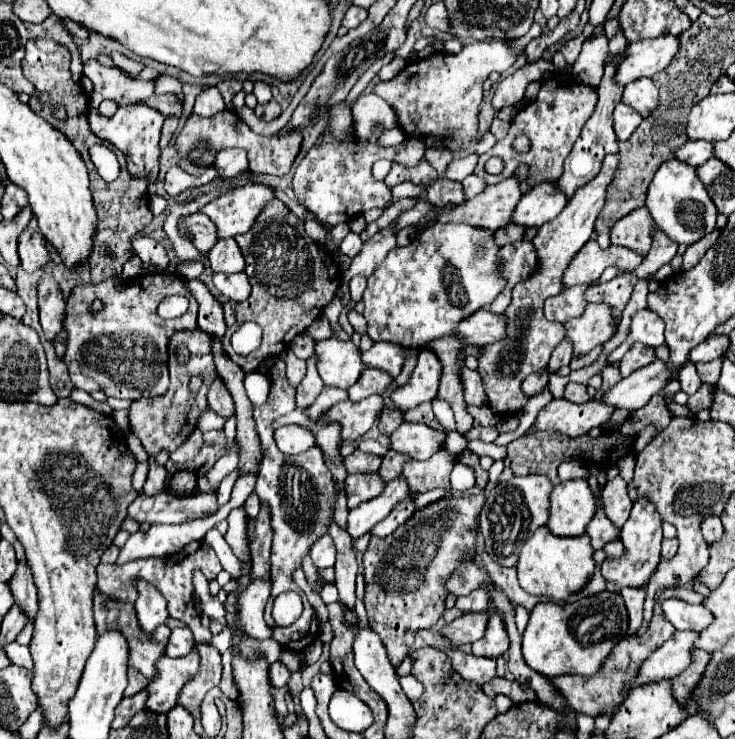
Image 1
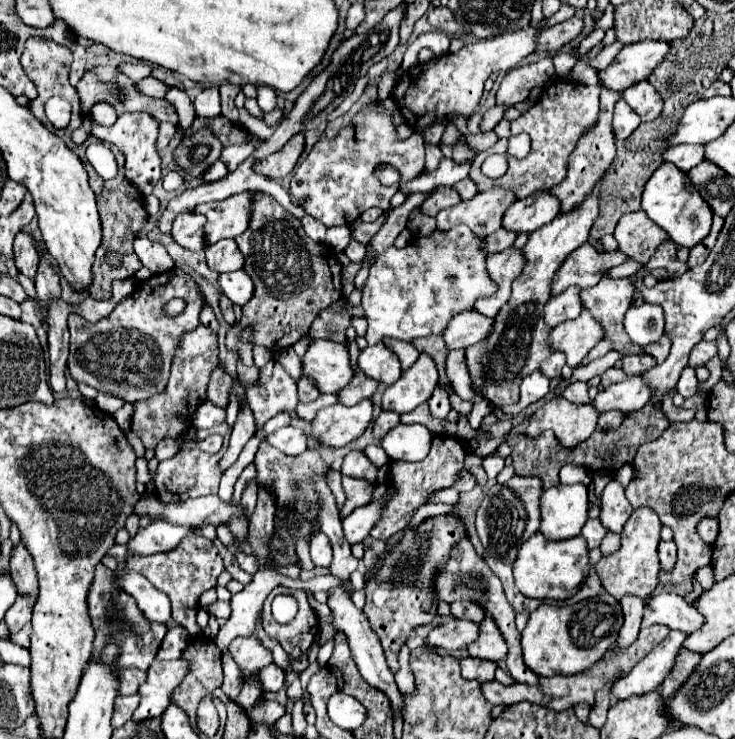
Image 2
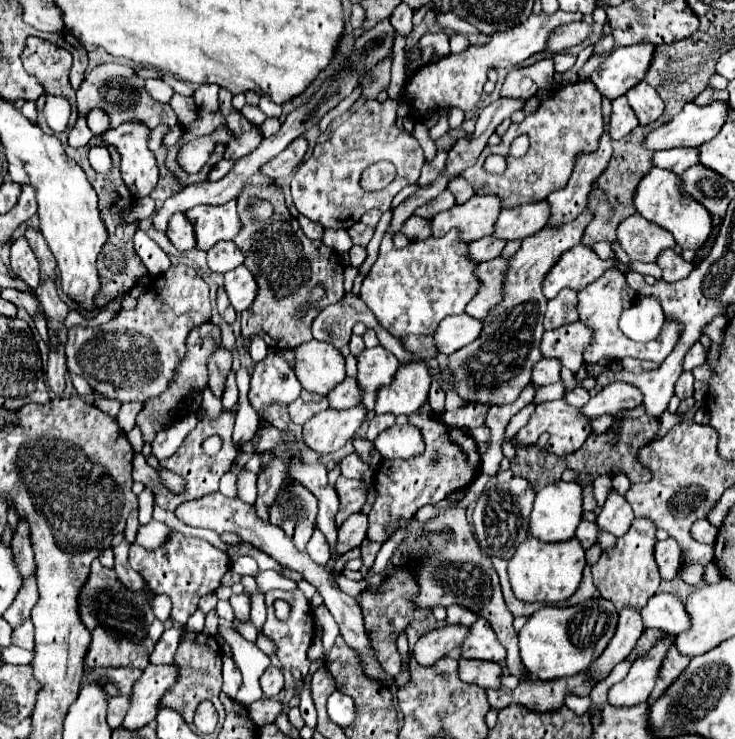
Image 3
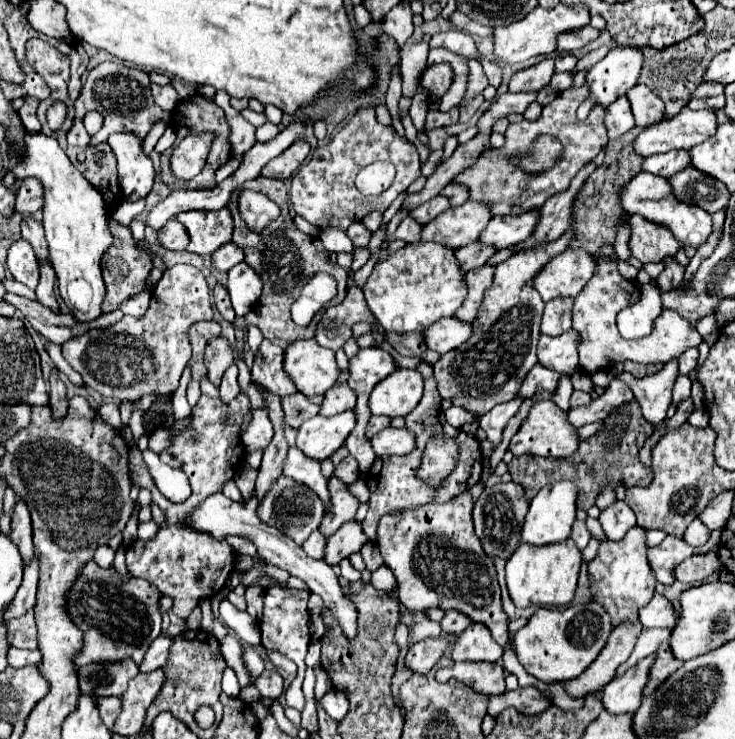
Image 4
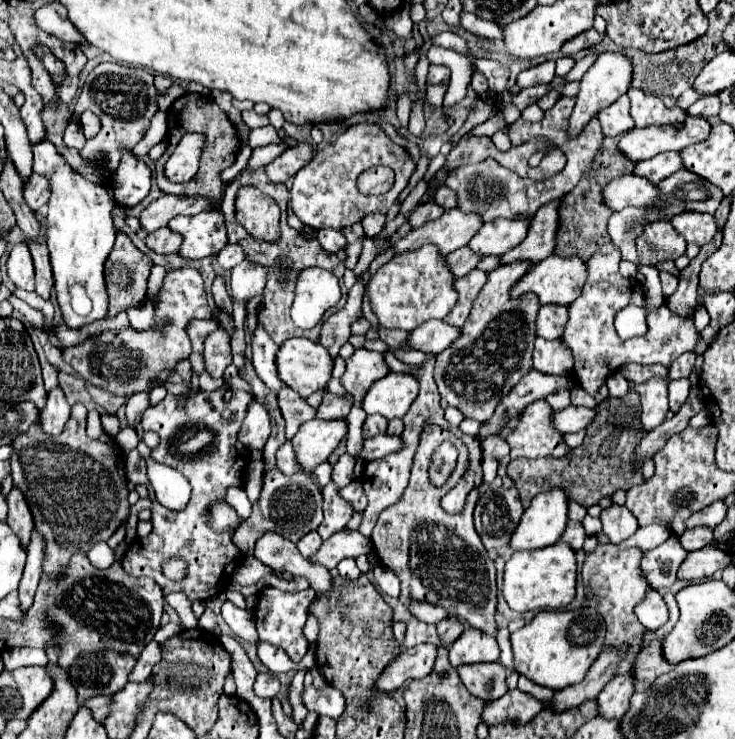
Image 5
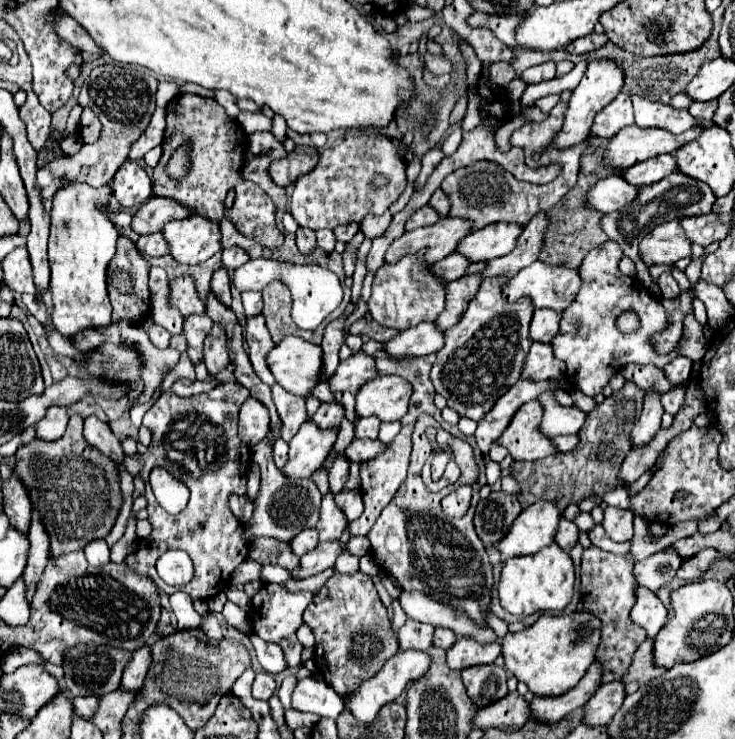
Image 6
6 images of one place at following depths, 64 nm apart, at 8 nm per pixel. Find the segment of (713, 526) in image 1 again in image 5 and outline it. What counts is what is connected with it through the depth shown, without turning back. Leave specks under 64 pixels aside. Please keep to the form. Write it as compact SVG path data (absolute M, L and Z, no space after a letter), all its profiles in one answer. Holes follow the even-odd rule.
M696 526L694 530L686 530L682 536L680 536L680 544L684 550L688 552L694 552L694 550L700 550L708 544L712 544L716 538L714 538L714 532L706 526Z

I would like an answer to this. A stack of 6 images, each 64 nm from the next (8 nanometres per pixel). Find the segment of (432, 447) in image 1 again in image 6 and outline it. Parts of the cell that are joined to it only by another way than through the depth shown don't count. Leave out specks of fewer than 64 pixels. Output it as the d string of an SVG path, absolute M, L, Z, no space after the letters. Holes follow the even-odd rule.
M352 440L348 444L348 448L344 450L344 456L350 462L366 462L370 458L374 458L374 454L378 454L378 450L382 450L382 442L378 440Z

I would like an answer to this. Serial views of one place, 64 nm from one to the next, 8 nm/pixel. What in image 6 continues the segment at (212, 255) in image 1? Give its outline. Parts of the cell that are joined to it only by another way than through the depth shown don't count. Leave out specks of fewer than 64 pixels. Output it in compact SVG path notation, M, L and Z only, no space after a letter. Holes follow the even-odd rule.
M226 248L226 250L222 250L222 264L224 264L224 268L228 272L234 272L242 264L246 264L248 260L250 260L250 256L242 248Z

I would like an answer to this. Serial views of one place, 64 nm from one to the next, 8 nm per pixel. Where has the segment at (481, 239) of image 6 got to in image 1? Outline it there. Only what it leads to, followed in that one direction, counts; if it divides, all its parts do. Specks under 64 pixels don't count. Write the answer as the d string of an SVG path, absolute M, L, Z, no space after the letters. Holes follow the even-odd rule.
M542 184L534 186L530 194L524 194L522 200L518 202L516 210L510 216L512 224L532 228L532 226L542 226L556 218L566 206L566 198L558 194L556 184Z

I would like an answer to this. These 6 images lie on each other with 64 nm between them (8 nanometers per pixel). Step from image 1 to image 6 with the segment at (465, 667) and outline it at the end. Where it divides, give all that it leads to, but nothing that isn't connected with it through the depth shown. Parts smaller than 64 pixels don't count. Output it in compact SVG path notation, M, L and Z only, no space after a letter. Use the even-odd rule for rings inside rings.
M498 664L474 666L470 670L462 670L462 682L470 700L478 706L490 706L508 694L506 686L506 670Z

